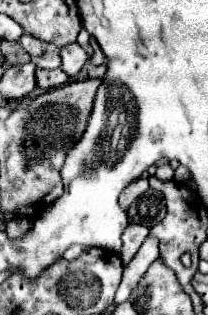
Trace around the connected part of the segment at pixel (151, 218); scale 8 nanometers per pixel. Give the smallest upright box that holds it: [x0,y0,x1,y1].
[128,188,165,228]

